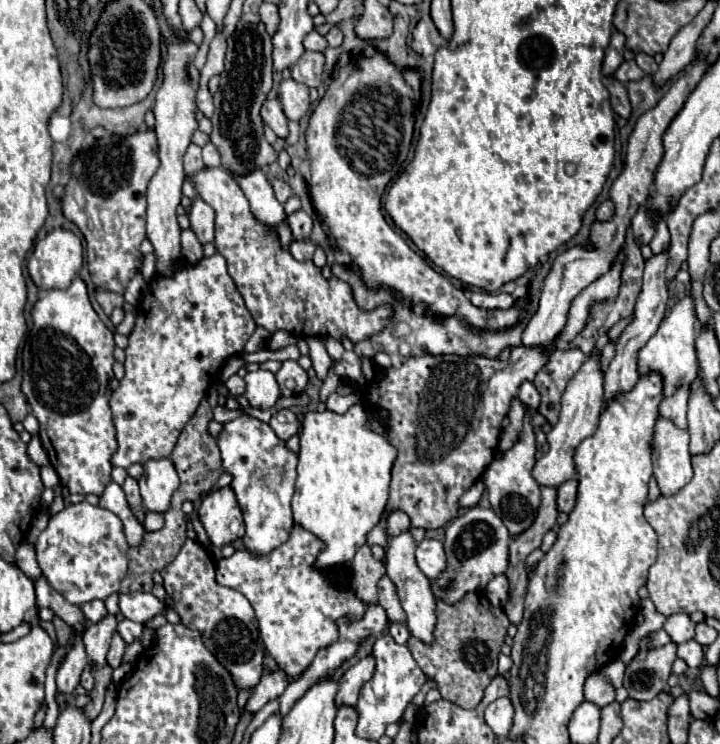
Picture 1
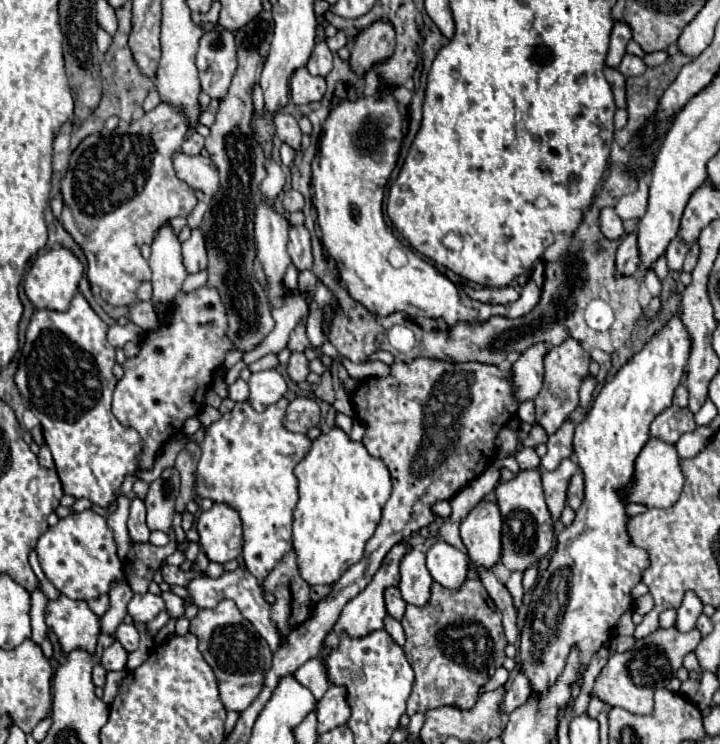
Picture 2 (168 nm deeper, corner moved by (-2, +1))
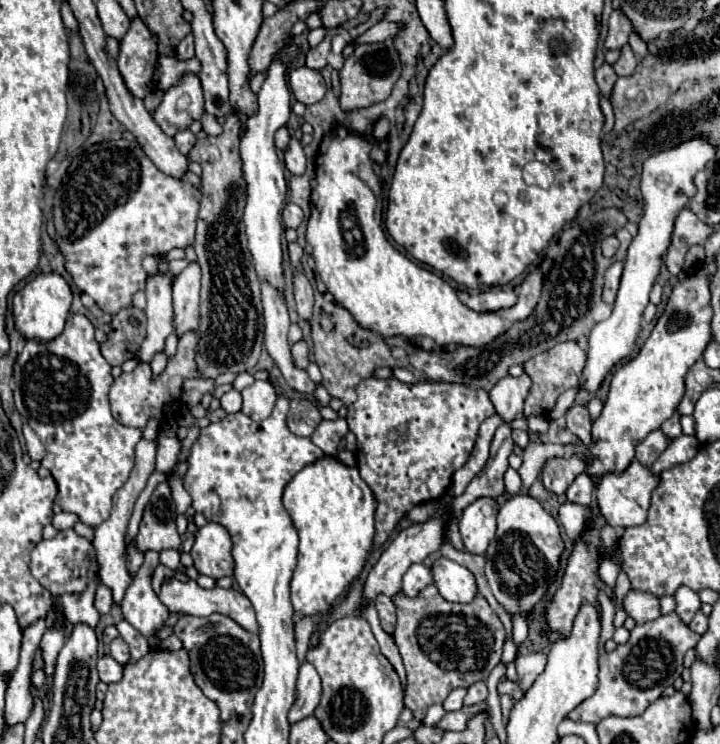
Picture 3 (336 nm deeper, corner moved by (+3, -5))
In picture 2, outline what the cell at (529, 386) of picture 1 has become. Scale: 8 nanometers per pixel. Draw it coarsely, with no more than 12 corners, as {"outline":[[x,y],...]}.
{"outline":[[534,402],[520,404],[518,418],[522,424],[534,424]]}

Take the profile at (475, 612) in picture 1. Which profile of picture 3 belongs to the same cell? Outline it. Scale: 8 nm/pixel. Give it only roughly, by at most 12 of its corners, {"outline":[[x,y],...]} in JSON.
{"outline":[[399,592],[405,706],[487,680],[505,630],[481,594]]}

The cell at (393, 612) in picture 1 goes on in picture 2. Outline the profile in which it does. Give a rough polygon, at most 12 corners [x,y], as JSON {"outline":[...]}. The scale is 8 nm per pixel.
{"outline":[[386,588],[386,610],[402,620],[406,602],[398,588]]}

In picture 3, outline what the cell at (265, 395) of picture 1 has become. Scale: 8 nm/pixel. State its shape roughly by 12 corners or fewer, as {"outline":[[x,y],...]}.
{"outline":[[255,380],[241,410],[253,420],[267,418],[277,402],[269,380]]}

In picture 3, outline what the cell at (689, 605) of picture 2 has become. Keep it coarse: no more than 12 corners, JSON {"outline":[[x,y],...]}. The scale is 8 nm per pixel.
{"outline":[[687,586],[675,592],[675,614],[689,624],[701,608],[697,592]]}

